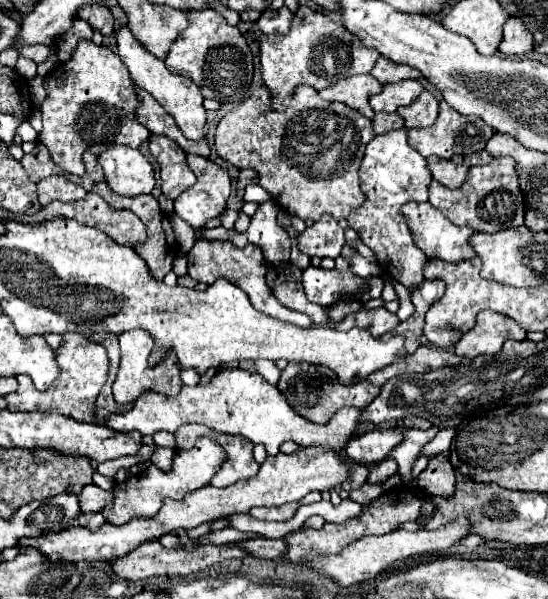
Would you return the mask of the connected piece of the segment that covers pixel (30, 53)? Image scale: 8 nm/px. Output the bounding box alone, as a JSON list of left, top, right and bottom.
[20,45,48,63]

